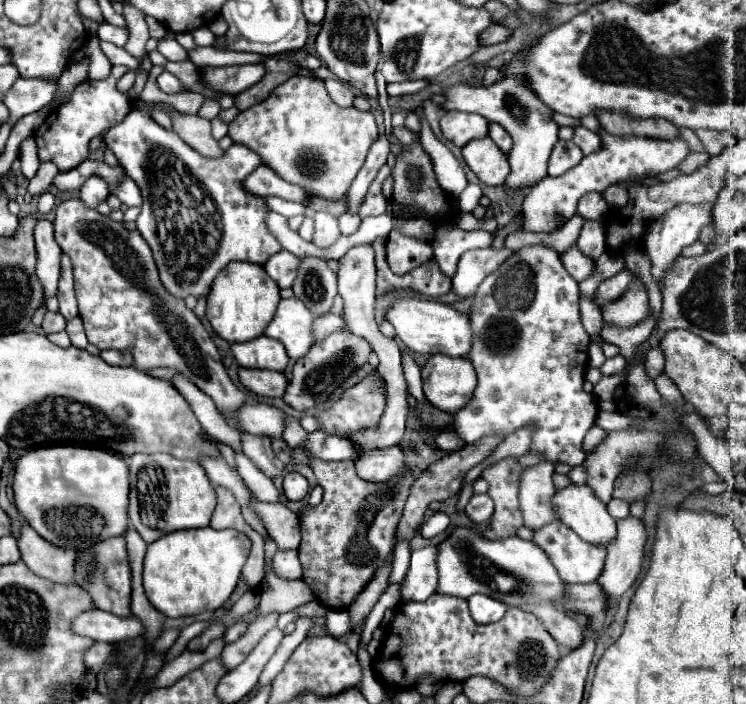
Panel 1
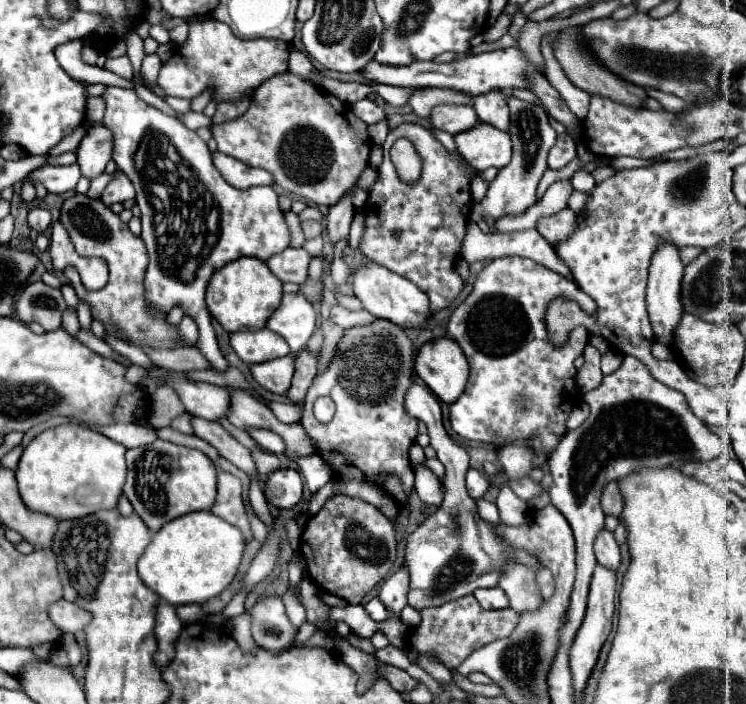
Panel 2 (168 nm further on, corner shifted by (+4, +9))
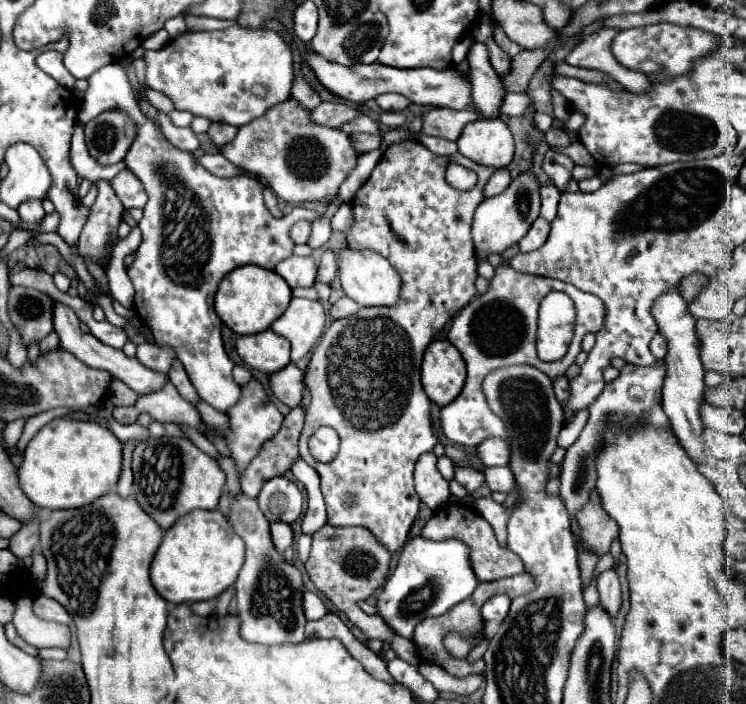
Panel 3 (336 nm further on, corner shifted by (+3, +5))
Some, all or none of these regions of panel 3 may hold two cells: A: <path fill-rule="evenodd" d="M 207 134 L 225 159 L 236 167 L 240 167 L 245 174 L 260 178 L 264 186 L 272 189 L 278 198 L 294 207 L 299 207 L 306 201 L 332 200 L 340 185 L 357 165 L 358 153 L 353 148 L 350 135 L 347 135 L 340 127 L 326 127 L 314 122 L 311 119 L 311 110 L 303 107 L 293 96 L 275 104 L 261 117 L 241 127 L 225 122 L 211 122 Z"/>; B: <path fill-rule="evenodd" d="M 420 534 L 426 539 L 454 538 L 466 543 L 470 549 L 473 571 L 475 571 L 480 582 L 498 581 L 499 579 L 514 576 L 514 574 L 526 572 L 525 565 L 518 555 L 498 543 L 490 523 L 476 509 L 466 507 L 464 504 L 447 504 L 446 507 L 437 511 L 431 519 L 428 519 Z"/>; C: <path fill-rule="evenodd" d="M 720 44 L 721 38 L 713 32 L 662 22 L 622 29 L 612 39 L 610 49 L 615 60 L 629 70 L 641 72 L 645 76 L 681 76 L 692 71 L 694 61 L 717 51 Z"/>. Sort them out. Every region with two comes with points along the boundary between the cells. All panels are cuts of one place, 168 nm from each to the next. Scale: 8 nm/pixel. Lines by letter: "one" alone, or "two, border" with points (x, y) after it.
A: two, border (239, 127), (232, 139), (219, 148)
B: one
C: one

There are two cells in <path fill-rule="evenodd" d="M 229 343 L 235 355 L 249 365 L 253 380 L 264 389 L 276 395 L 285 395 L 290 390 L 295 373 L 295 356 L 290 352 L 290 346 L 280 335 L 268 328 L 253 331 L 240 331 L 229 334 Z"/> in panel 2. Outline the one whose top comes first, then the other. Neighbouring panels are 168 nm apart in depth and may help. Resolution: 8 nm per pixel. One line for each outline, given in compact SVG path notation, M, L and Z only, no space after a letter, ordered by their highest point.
M268 328L253 331L240 331L229 334L229 343L235 355L247 365L266 363L291 354L290 346L280 335Z
M288 354L266 363L251 365L249 368L253 380L261 387L276 395L285 395L290 390L295 373L295 356Z

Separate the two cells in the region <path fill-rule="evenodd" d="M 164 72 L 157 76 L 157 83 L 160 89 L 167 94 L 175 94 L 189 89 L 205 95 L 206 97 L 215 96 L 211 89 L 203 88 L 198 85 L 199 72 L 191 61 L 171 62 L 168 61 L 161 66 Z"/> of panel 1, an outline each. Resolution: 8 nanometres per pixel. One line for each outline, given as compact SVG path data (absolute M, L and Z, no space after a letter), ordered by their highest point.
M168 61L161 66L165 72L173 74L178 78L179 82L182 82L185 89L195 91L205 95L206 97L215 96L214 91L211 89L203 88L198 85L199 72L196 70L195 65L191 61L185 62L171 62Z
M164 71L157 77L158 86L164 93L175 94L184 89L182 82L179 82L178 78L173 76L173 74Z

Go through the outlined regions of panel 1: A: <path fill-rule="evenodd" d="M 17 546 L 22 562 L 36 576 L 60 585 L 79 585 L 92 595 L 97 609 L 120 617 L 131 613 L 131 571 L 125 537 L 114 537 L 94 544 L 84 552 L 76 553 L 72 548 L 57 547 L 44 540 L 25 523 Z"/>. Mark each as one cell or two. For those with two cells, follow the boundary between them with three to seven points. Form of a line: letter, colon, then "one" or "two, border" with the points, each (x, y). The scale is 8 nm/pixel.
A: two, border (77, 553), (75, 561), (75, 579), (77, 584)

